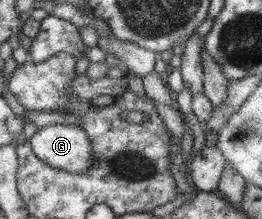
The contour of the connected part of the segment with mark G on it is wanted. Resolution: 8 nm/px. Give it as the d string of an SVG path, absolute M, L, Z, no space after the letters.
M76 125L39 128L25 148L46 165L73 174L86 171L92 161L89 140Z

